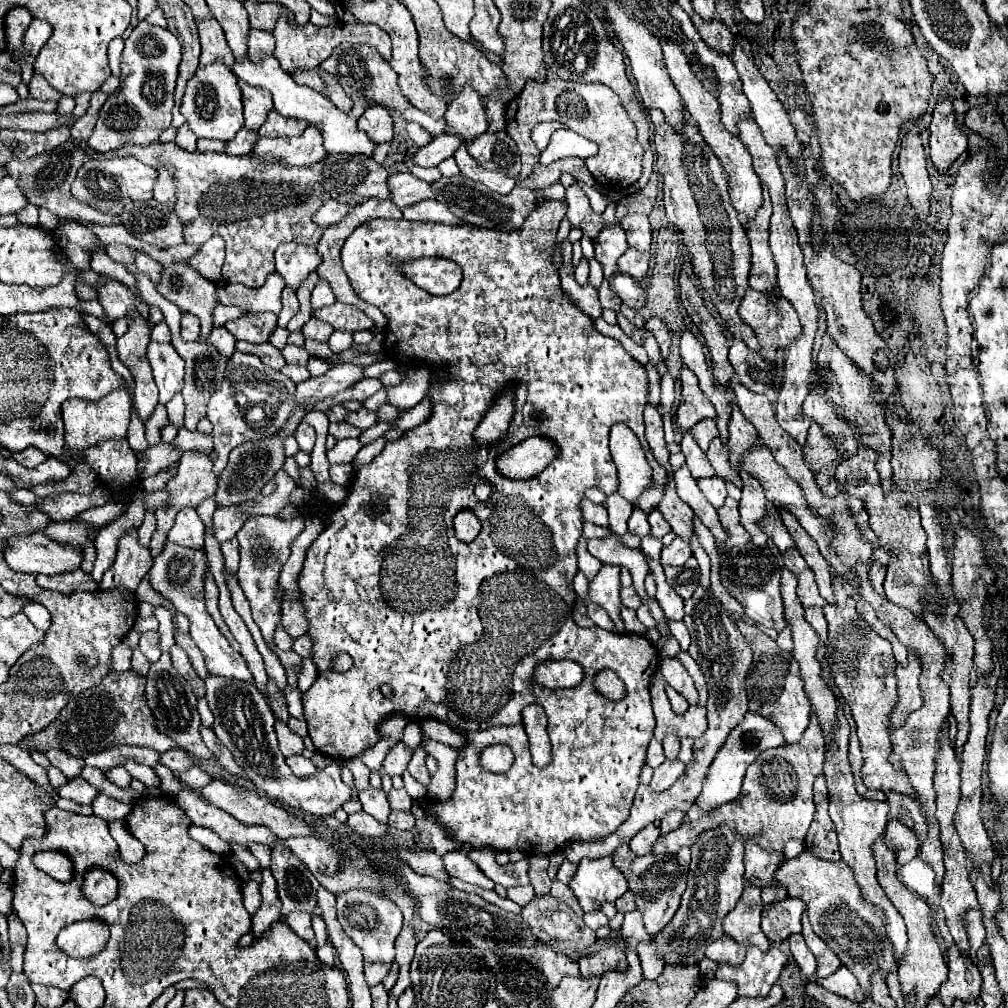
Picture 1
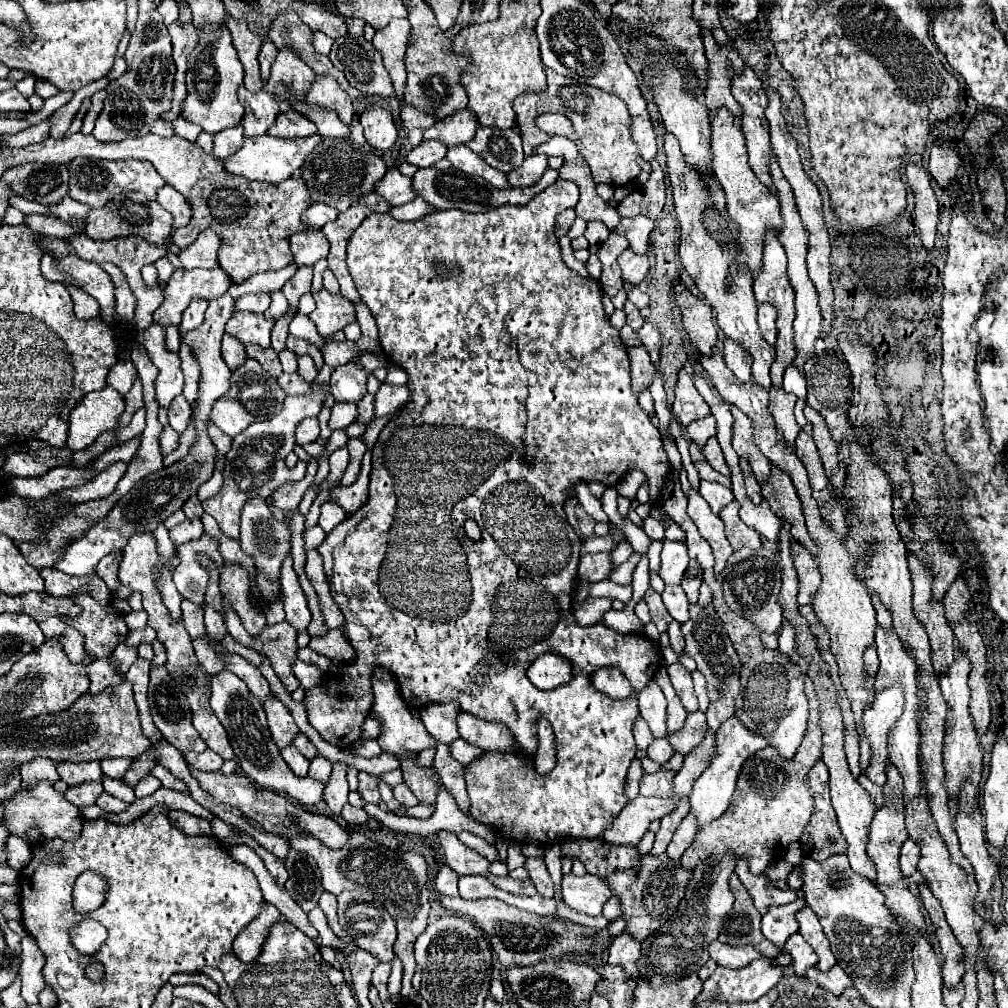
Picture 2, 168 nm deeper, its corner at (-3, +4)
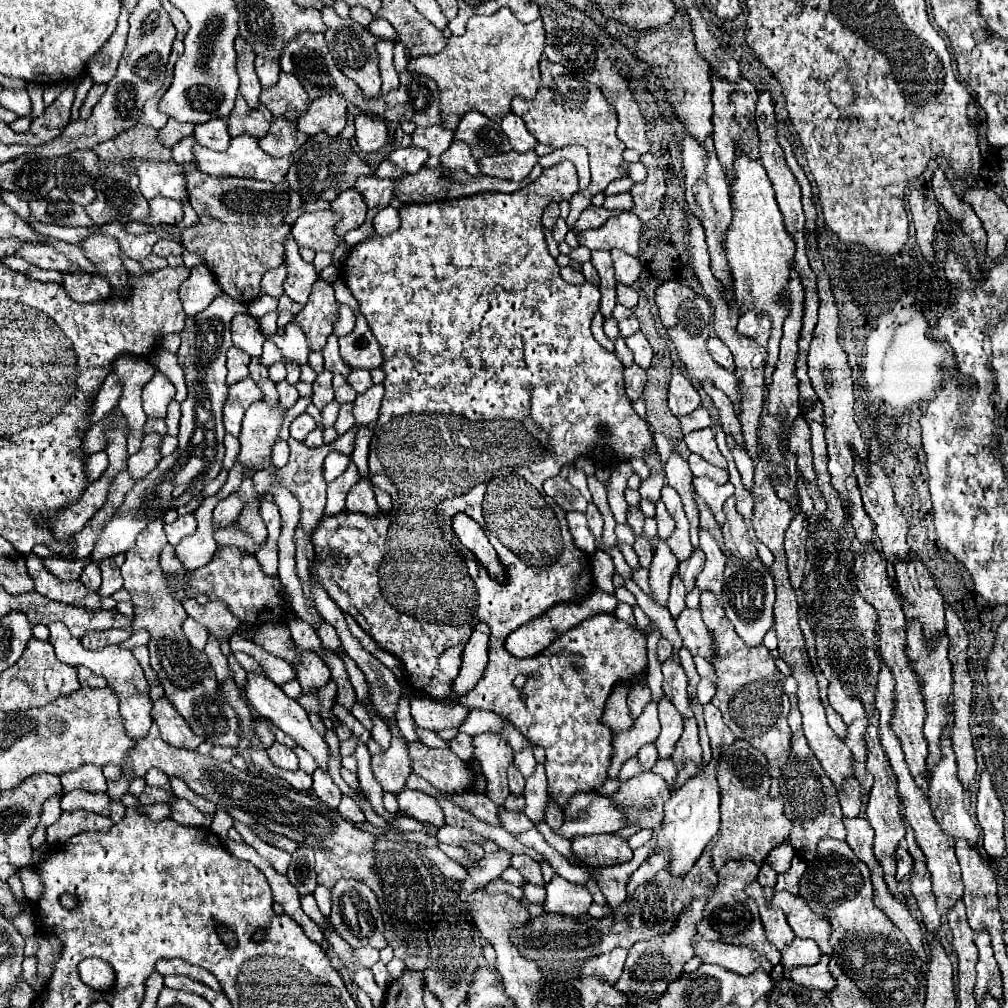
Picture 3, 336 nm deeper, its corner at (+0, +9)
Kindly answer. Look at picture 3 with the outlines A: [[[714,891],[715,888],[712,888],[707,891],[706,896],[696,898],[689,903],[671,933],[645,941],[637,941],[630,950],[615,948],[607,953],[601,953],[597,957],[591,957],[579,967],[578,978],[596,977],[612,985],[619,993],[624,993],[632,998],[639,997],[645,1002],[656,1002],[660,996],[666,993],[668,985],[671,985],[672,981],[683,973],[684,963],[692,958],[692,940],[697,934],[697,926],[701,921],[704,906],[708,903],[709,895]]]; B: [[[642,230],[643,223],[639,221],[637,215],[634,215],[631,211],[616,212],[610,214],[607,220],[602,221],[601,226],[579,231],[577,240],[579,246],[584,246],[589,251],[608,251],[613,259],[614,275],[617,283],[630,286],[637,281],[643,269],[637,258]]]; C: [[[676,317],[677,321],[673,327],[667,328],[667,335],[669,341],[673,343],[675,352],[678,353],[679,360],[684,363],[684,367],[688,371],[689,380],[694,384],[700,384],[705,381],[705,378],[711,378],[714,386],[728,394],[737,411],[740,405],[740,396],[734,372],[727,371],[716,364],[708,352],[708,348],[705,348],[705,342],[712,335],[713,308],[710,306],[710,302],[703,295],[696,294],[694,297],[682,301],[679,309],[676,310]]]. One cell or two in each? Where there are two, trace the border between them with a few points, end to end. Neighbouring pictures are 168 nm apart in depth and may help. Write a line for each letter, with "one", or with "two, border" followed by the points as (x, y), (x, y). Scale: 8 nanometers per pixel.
A: two, border (627, 950), (623, 968), (613, 986)
B: two, border (609, 252), (615, 247), (636, 257)
C: one

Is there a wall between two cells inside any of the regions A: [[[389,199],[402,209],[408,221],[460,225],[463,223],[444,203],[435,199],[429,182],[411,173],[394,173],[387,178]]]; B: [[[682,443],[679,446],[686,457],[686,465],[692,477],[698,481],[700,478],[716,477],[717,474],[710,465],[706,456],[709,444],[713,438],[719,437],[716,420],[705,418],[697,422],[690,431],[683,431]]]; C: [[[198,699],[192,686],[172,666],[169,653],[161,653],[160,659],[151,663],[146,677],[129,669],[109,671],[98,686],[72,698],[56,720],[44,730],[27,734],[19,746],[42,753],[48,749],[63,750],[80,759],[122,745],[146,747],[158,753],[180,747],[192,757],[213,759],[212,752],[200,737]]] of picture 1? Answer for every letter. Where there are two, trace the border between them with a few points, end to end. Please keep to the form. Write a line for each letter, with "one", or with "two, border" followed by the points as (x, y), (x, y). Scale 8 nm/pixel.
A: two, border (434, 199), (426, 198), (416, 201), (402, 209)
B: two, border (689, 431), (695, 442), (704, 453)
C: two, border (145, 677), (144, 696), (154, 718), (154, 724), (160, 731), (169, 736), (177, 746)

